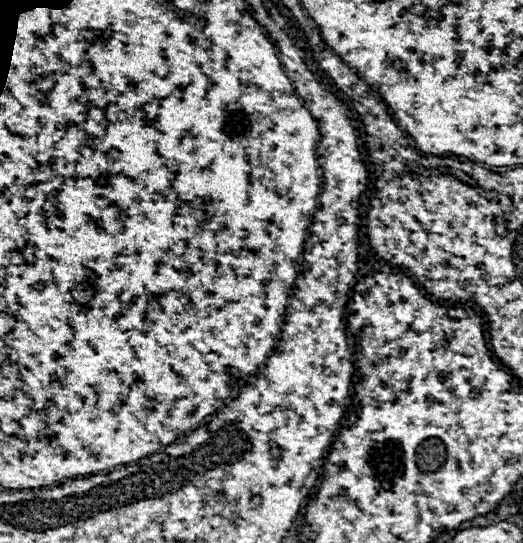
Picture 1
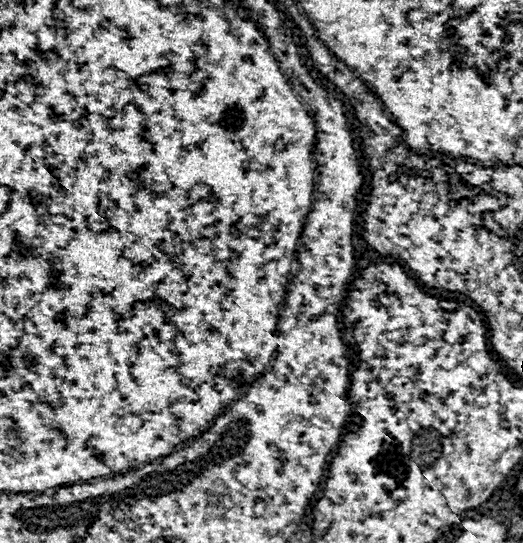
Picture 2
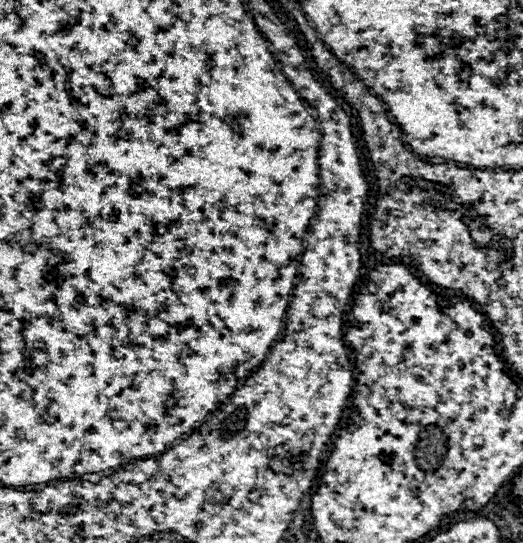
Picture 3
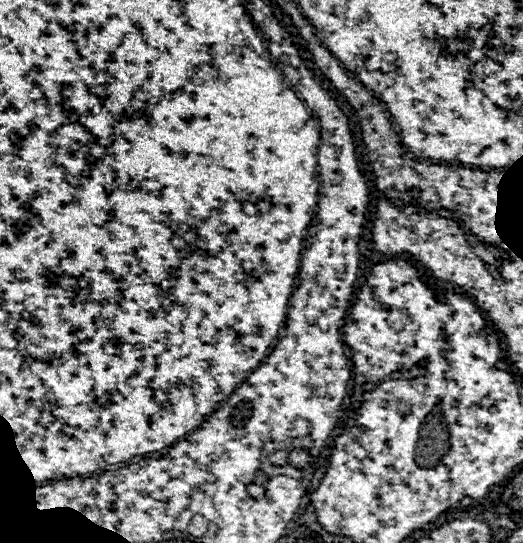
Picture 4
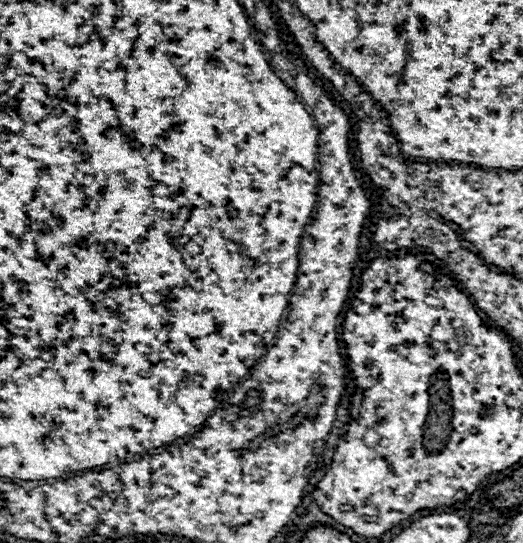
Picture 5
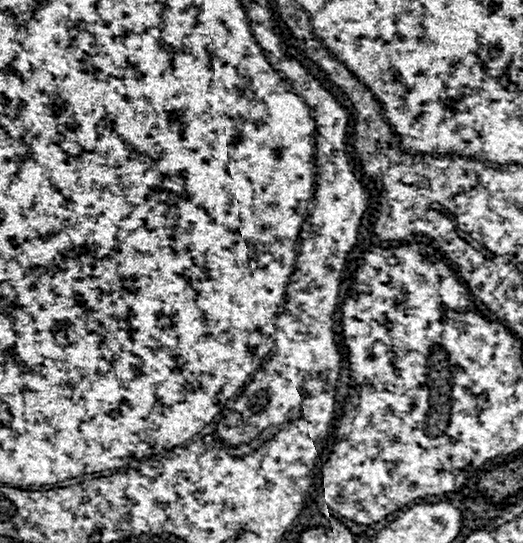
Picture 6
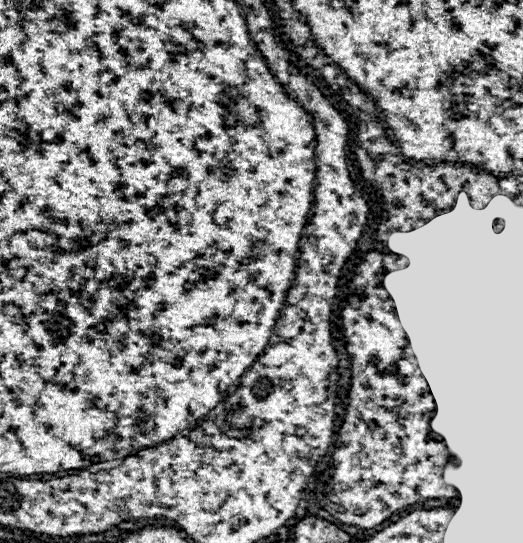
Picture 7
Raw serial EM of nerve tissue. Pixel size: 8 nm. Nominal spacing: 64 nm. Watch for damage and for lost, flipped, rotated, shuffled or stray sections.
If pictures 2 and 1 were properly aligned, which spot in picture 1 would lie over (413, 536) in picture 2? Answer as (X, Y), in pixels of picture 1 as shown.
(408, 532)

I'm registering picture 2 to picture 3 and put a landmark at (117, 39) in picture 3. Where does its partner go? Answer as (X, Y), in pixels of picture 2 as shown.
(112, 35)

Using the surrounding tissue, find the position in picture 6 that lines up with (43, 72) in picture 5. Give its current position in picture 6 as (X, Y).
(44, 79)

